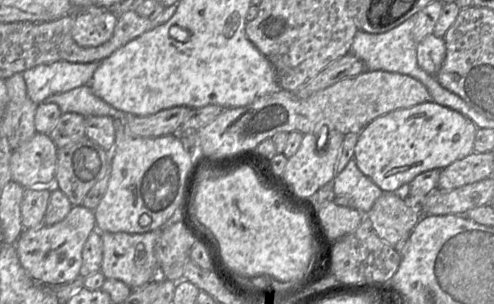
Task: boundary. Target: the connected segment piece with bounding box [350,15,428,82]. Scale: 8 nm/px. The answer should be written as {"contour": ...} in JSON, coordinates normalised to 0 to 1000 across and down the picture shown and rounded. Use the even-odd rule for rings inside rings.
{"contour":[[[840,49],[804,89],[767,112],[725,99],[717,118],[709,174],[733,197],[747,234],[767,230],[828,247],[854,270],[864,243],[844,201],[844,141],[836,128]]]}

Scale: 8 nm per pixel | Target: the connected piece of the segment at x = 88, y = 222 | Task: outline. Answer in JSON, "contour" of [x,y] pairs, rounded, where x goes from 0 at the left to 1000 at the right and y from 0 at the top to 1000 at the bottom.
{"contour":[[[166,674],[146,678],[138,707],[105,740],[49,753],[30,799],[40,868],[73,928],[91,938],[126,938],[160,911],[166,822],[178,776],[194,757],[190,694]]]}

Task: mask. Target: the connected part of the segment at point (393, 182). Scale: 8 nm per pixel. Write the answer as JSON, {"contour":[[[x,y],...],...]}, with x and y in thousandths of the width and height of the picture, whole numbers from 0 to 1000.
{"contour":[[[864,332],[763,385],[729,434],[715,523],[775,632],[810,635],[850,569],[897,556],[953,507],[968,418],[937,375]]]}

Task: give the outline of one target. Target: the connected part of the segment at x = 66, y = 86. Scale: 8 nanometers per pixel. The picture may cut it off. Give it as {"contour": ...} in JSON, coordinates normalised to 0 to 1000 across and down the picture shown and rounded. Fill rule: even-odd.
{"contour":[[[115,201],[51,230],[45,247],[53,273],[55,316],[77,345],[103,313],[178,280],[198,214],[200,204]]]}

